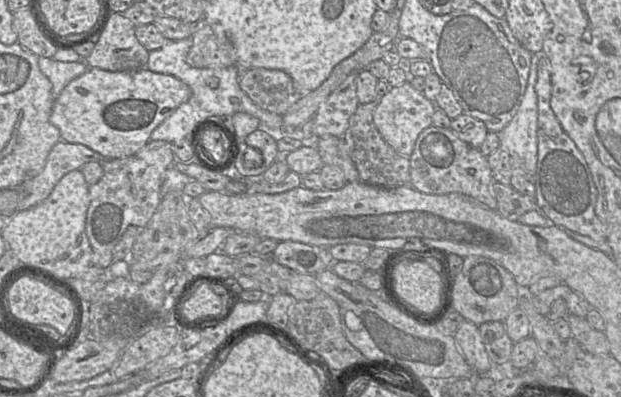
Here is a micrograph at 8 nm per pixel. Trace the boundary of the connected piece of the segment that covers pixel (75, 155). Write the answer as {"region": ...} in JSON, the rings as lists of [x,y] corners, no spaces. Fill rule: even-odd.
{"region":[[[60,140],[51,149],[42,171],[18,187],[21,189],[21,201],[17,212],[33,208],[44,201],[70,171],[78,170],[88,162],[102,164],[104,160],[104,156],[83,144]]]}

